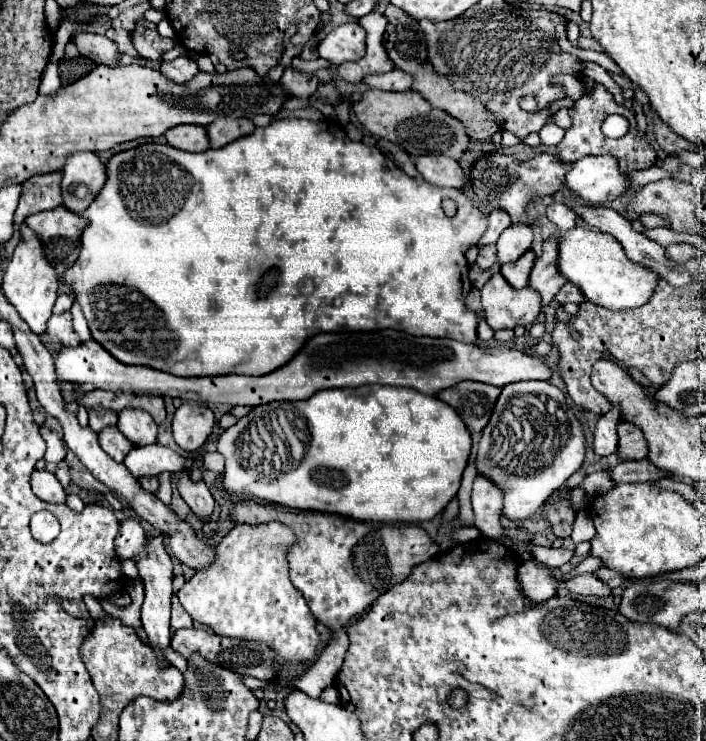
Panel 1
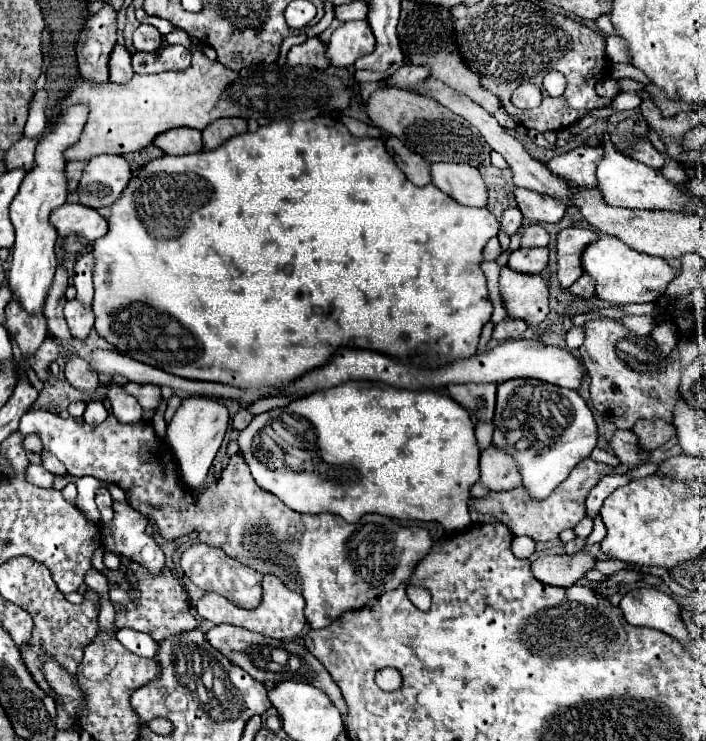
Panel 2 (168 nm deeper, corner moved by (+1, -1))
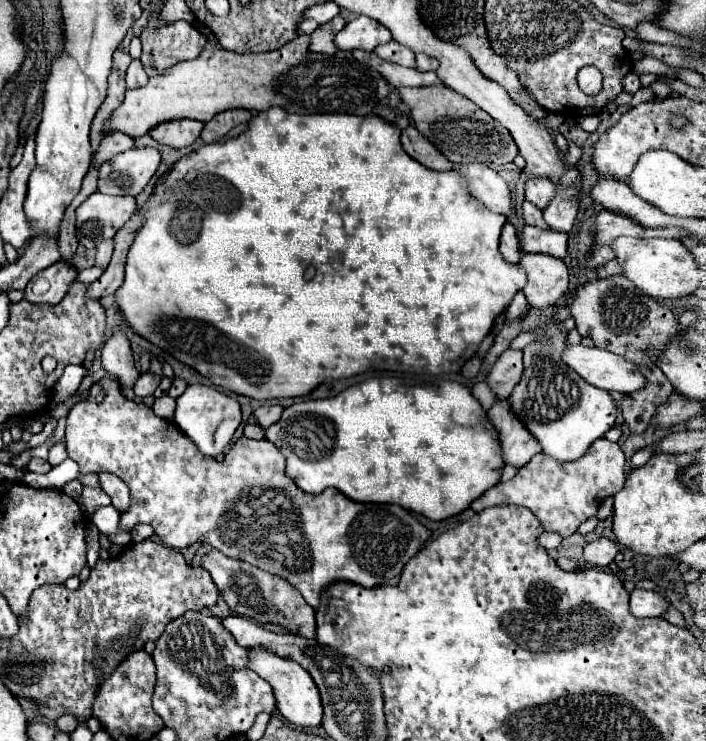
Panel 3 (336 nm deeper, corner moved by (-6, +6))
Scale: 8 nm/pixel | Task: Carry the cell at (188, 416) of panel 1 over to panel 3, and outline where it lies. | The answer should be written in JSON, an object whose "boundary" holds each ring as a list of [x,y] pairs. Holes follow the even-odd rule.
{"boundary":[[[189,385],[185,393],[177,399],[177,409],[173,415],[175,425],[197,445],[197,449],[205,457],[217,457],[225,445],[229,445],[235,429],[241,423],[241,409],[239,403],[209,385]],[[221,427],[221,439],[215,439],[215,431]]]}

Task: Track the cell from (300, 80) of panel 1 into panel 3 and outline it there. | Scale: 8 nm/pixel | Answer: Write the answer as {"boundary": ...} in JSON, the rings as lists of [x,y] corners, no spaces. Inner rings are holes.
{"boundary":[[[335,17],[327,25],[321,25],[319,29],[315,29],[311,33],[311,45],[309,45],[309,49],[311,51],[317,51],[317,53],[333,55],[337,51],[335,43],[333,43],[333,37],[337,35],[337,31],[343,29],[343,25],[345,25],[343,17]]]}

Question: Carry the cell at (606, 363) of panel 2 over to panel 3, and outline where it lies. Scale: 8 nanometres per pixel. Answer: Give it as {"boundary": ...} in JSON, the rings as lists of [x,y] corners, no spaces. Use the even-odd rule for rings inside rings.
{"boundary":[[[615,275],[605,281],[587,283],[575,295],[571,303],[571,315],[583,337],[591,337],[595,347],[617,353],[623,359],[631,361],[647,379],[647,385],[643,389],[623,395],[623,399],[617,405],[630,431],[638,434],[644,433],[650,425],[656,408],[664,403],[665,397],[673,391],[669,379],[657,367],[653,357],[657,351],[663,351],[671,343],[675,333],[681,331],[677,317],[671,313],[669,307],[661,305],[657,299],[651,299],[639,293],[635,285],[631,285],[631,281],[627,281],[623,275]],[[637,410],[643,411],[643,416],[636,415]]]}

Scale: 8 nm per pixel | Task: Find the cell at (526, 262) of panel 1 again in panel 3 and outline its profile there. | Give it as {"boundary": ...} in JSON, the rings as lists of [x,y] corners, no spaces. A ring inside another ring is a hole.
{"boundary":[[[525,225],[521,237],[521,249],[525,253],[545,253],[563,259],[567,253],[567,233],[555,233],[549,229]]]}

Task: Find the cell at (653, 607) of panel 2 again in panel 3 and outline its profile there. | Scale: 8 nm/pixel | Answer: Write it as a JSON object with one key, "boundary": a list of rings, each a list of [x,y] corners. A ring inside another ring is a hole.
{"boundary":[[[633,589],[631,593],[631,613],[635,617],[661,617],[669,611],[669,607],[671,603],[663,593],[643,589]]]}

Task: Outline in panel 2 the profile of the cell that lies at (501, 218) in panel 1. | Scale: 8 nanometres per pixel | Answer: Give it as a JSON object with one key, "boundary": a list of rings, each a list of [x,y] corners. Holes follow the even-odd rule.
{"boundary":[[[518,208],[504,210],[504,216],[500,220],[500,230],[508,232],[512,236],[520,226],[522,226],[522,212]]]}

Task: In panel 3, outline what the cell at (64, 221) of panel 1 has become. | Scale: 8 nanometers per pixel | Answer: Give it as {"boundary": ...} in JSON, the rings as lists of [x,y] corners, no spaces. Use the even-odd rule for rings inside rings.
{"boundary":[[[99,191],[89,195],[75,211],[77,241],[87,249],[95,249],[103,239],[113,239],[135,211],[137,203],[133,197],[111,197]]]}

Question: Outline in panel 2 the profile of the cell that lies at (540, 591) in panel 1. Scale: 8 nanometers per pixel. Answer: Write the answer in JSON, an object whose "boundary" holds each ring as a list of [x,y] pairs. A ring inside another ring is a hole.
{"boundary":[[[588,552],[562,554],[562,556],[542,556],[532,562],[534,576],[550,586],[572,586],[580,580],[588,570],[592,570],[596,558]]]}

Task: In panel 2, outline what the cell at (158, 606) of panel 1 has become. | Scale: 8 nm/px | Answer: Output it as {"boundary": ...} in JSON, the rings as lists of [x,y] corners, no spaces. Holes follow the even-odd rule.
{"boundary":[[[114,502],[114,518],[110,524],[102,526],[100,532],[104,532],[104,548],[126,556],[128,560],[136,560],[144,568],[148,568],[152,574],[158,574],[164,568],[164,554],[146,534],[148,520],[140,512],[136,512],[126,502]]]}

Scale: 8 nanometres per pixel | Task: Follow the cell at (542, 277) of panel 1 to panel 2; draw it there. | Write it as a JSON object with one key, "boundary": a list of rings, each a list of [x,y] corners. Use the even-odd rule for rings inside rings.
{"boundary":[[[564,228],[558,234],[558,280],[562,288],[570,288],[584,270],[580,268],[580,256],[584,248],[598,240],[598,232],[586,228]]]}

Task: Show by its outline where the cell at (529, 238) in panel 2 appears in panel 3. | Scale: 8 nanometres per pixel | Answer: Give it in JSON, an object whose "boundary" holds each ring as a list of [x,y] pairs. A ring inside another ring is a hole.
{"boundary":[[[557,189],[557,193],[559,197],[555,197],[555,201],[551,201],[551,205],[543,211],[543,219],[549,225],[549,229],[569,233],[577,217],[579,193],[571,193],[571,189]]]}

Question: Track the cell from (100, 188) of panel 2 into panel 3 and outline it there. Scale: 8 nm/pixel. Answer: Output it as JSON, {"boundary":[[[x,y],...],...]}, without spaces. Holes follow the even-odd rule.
{"boundary":[[[129,149],[99,167],[97,191],[107,195],[137,195],[157,171],[161,155],[157,149]]]}

